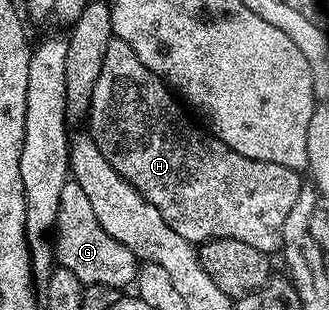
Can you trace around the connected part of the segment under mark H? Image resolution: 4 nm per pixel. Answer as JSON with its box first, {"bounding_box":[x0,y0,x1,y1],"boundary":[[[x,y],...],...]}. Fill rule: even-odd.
{"bounding_box":[89,37,300,255],"boundary":[[[112,37],[101,60],[101,76],[97,76],[89,111],[89,133],[97,148],[101,148],[101,156],[117,168],[117,172],[146,202],[165,216],[165,224],[169,224],[177,236],[185,236],[185,240],[192,244],[228,237],[274,255],[283,245],[281,228],[285,228],[285,216],[289,216],[289,208],[293,208],[299,195],[300,171],[241,156],[241,152],[229,148],[214,134],[204,133],[202,129],[194,130],[182,109],[184,107],[167,83],[137,60],[137,52],[133,52],[125,40]]]}

